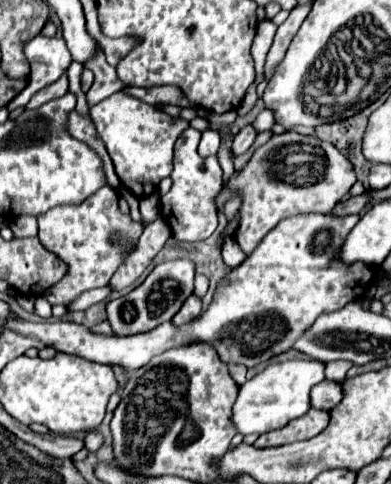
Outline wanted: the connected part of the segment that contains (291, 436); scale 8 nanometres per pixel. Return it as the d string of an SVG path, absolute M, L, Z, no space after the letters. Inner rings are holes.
M308 410L298 420L292 420L290 424L286 424L286 428L262 434L254 442L254 448L272 448L272 446L290 444L290 442L296 442L296 440L310 440L310 438L318 436L328 426L328 422L330 422L328 412Z

